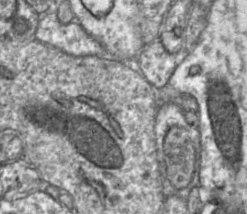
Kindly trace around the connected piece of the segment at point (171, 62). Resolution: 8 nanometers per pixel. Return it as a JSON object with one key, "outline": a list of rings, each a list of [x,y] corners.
{"outline":[[[158,38],[144,46],[135,59],[135,67],[151,86],[159,91],[169,82],[180,56],[170,54]]]}

